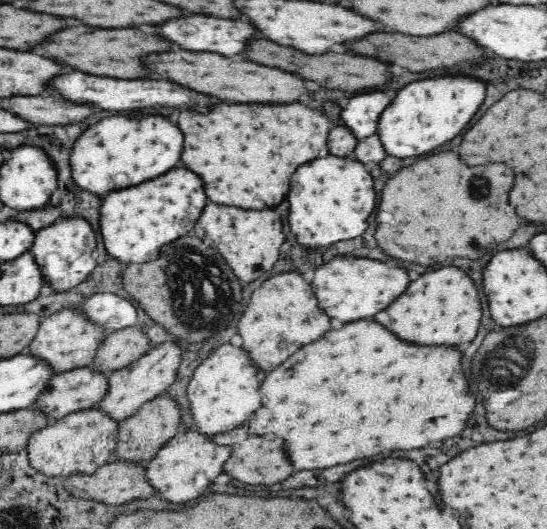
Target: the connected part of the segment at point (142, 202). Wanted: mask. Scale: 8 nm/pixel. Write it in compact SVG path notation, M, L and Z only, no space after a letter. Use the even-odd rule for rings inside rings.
M180 167L156 179L150 179L138 187L130 187L126 191L114 191L106 195L98 211L100 235L106 245L106 251L120 263L154 261L164 245L182 237L180 229L184 223L186 223L186 235L194 229L192 223L198 221L204 205L206 205L206 195L202 191L202 181L192 171Z

